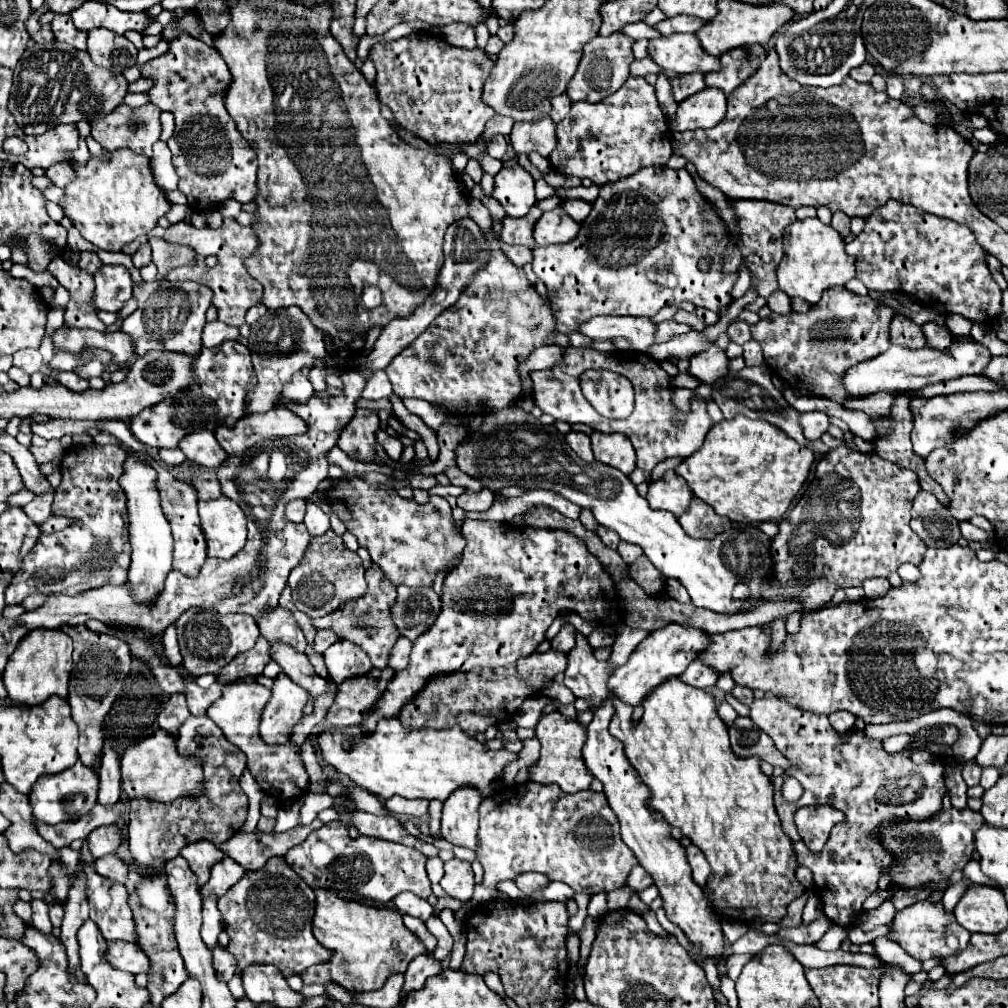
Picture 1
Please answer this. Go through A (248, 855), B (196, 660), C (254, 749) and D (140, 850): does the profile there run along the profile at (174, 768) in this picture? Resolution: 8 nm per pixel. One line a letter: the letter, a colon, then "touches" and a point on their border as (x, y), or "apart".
A: apart
B: apart
C: apart
D: touches (184, 795)

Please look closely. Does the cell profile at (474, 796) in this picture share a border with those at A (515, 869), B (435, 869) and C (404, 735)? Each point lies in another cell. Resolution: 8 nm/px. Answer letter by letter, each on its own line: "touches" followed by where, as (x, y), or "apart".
A: touches (478, 823)
B: apart
C: touches (464, 785)

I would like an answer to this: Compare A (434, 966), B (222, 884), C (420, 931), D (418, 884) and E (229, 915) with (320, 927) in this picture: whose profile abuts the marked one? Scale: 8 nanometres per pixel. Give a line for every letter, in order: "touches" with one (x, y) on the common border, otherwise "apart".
A: touches (412, 960)
B: apart
C: touches (414, 935)
D: touches (326, 887)
E: touches (317, 939)

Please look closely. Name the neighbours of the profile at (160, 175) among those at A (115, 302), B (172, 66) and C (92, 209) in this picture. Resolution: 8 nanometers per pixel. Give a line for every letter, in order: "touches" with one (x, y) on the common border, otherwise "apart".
A: apart
B: touches (173, 164)
C: touches (153, 177)

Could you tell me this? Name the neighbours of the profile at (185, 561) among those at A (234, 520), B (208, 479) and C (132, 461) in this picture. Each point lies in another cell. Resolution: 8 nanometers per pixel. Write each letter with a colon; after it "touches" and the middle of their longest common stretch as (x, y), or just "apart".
A: touches (202, 529)
B: touches (195, 491)
C: touches (160, 503)

